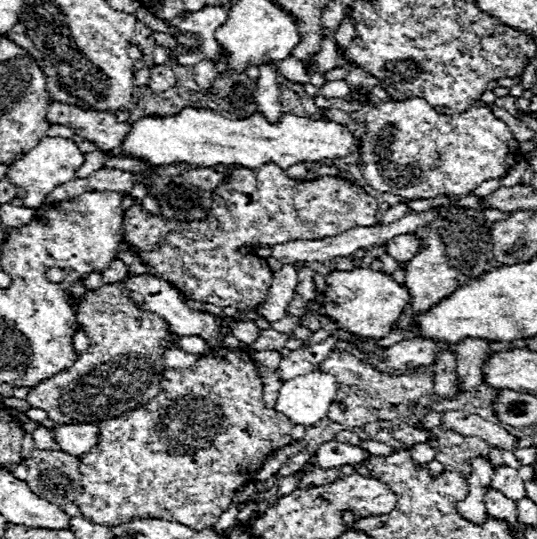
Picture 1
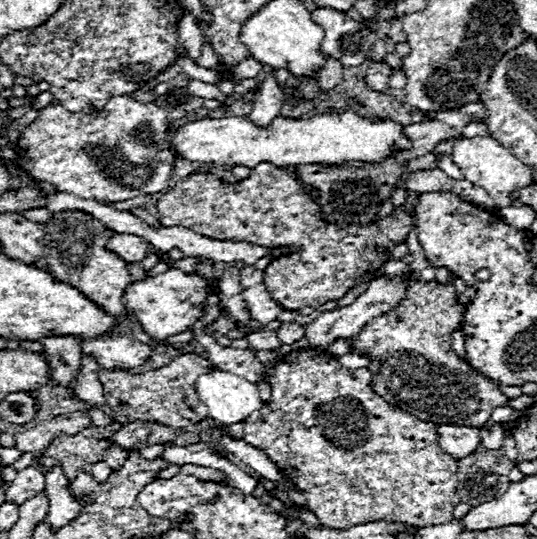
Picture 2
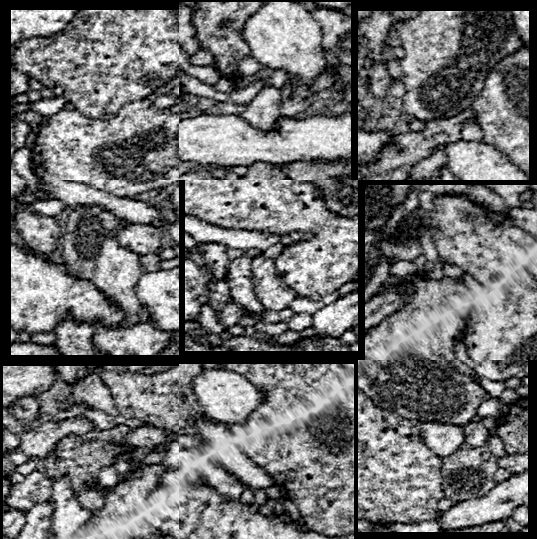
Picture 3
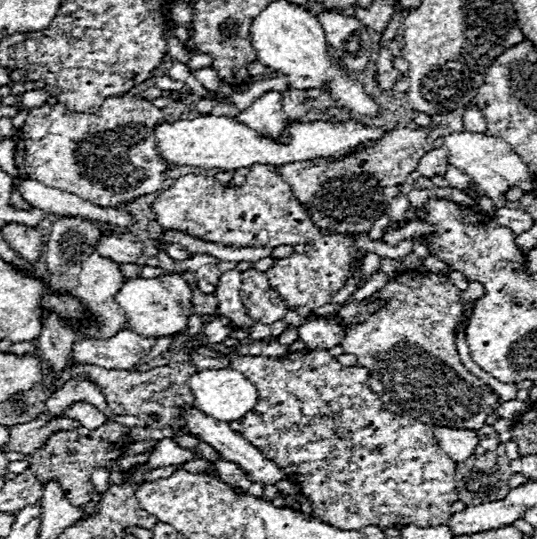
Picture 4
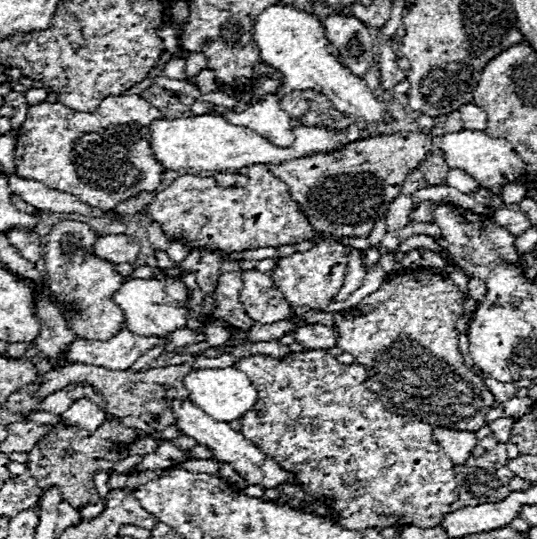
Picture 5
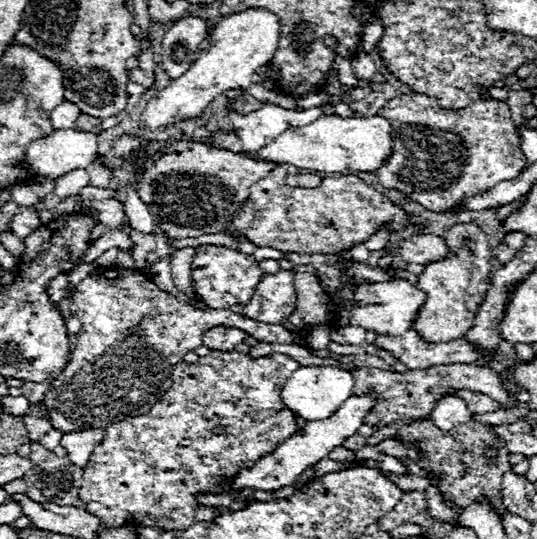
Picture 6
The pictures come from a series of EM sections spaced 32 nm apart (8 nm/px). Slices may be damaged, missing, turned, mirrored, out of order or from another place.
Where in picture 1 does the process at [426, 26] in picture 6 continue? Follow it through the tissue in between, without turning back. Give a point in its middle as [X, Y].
[424, 35]

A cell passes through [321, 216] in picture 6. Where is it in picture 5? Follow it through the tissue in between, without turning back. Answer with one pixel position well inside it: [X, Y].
[261, 215]

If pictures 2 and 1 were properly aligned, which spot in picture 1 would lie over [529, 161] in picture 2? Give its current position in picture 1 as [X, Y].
[7, 161]

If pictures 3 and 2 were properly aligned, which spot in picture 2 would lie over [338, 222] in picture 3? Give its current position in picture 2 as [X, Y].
[327, 235]

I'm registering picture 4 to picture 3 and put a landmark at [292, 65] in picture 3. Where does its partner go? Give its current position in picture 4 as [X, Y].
[295, 67]

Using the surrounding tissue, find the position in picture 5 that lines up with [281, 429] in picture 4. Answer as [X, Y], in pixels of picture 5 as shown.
[281, 429]

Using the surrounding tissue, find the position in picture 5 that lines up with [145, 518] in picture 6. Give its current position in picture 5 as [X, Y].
[391, 518]

